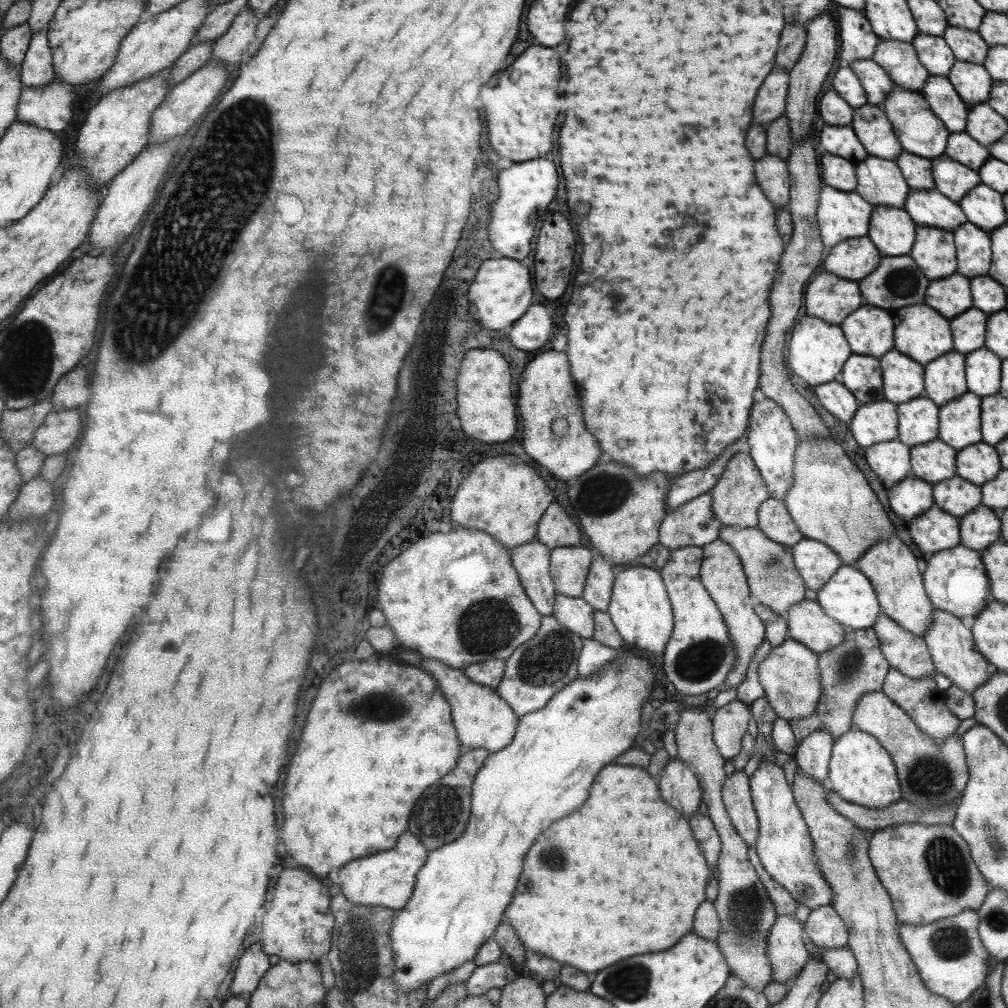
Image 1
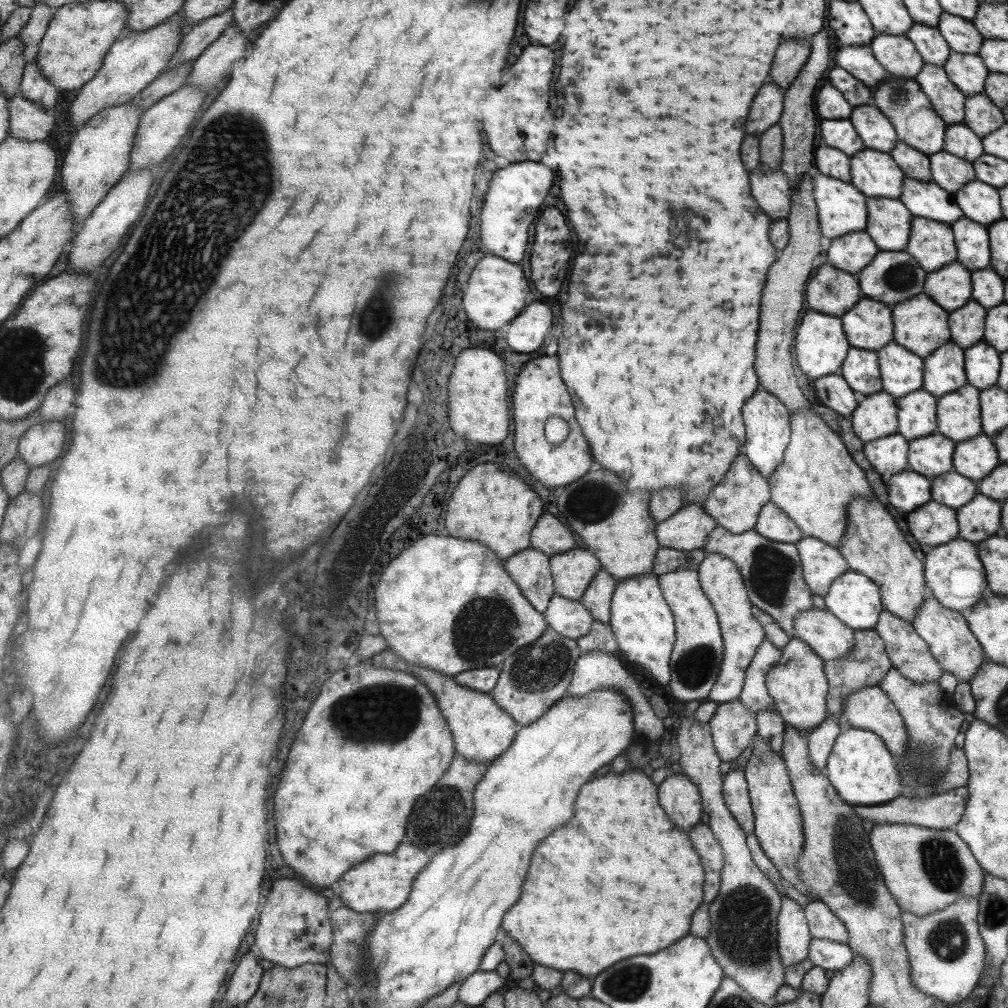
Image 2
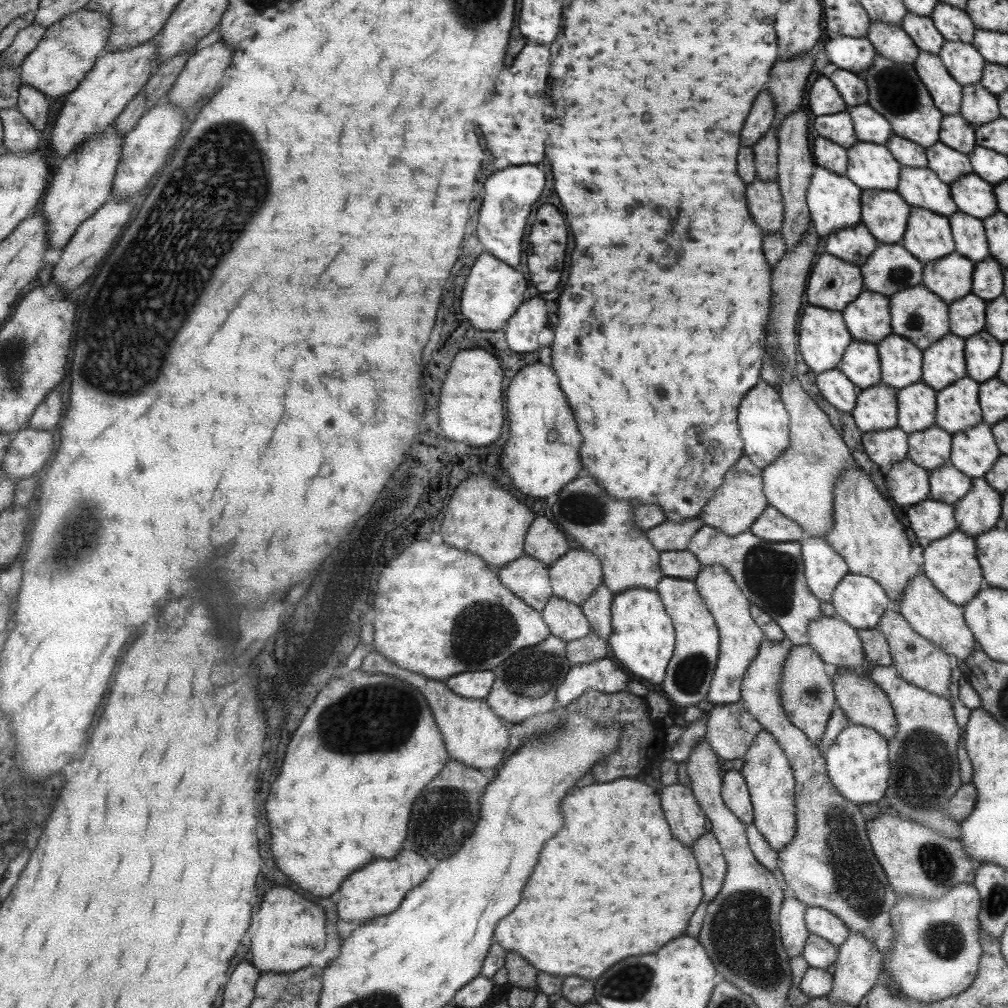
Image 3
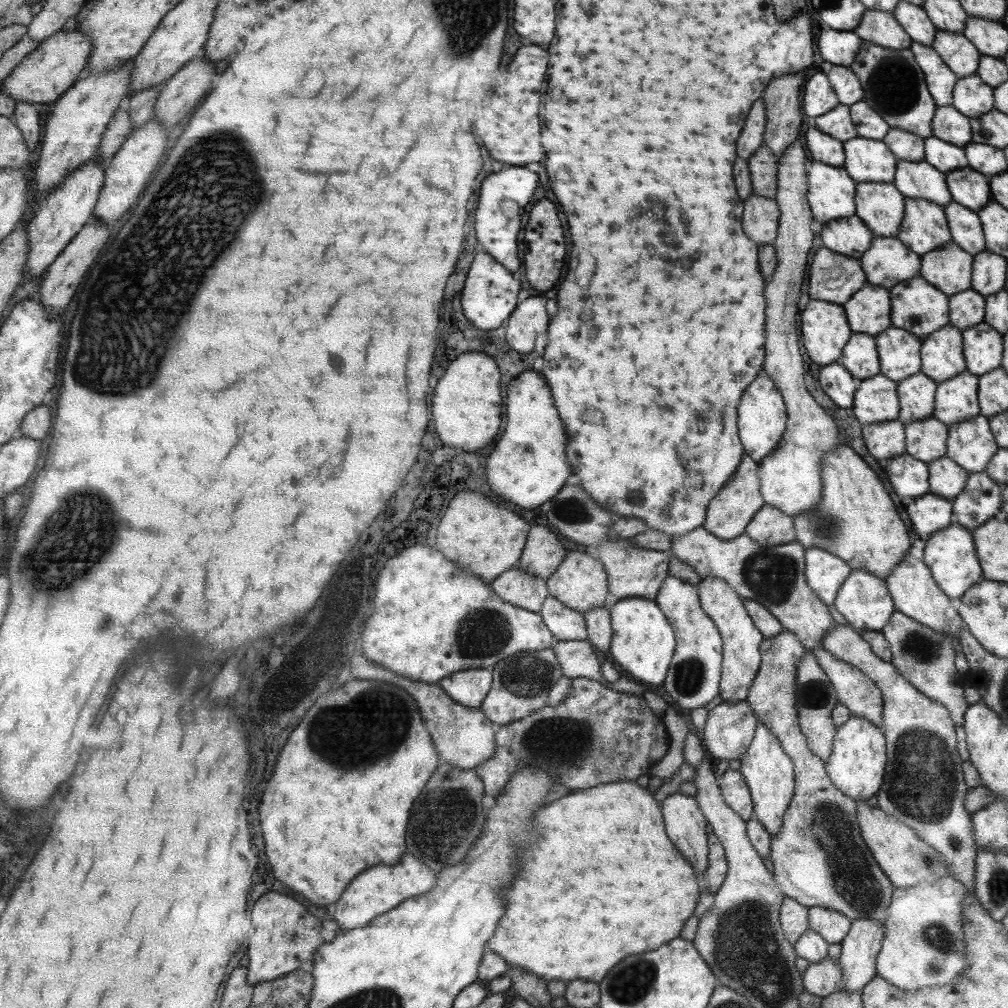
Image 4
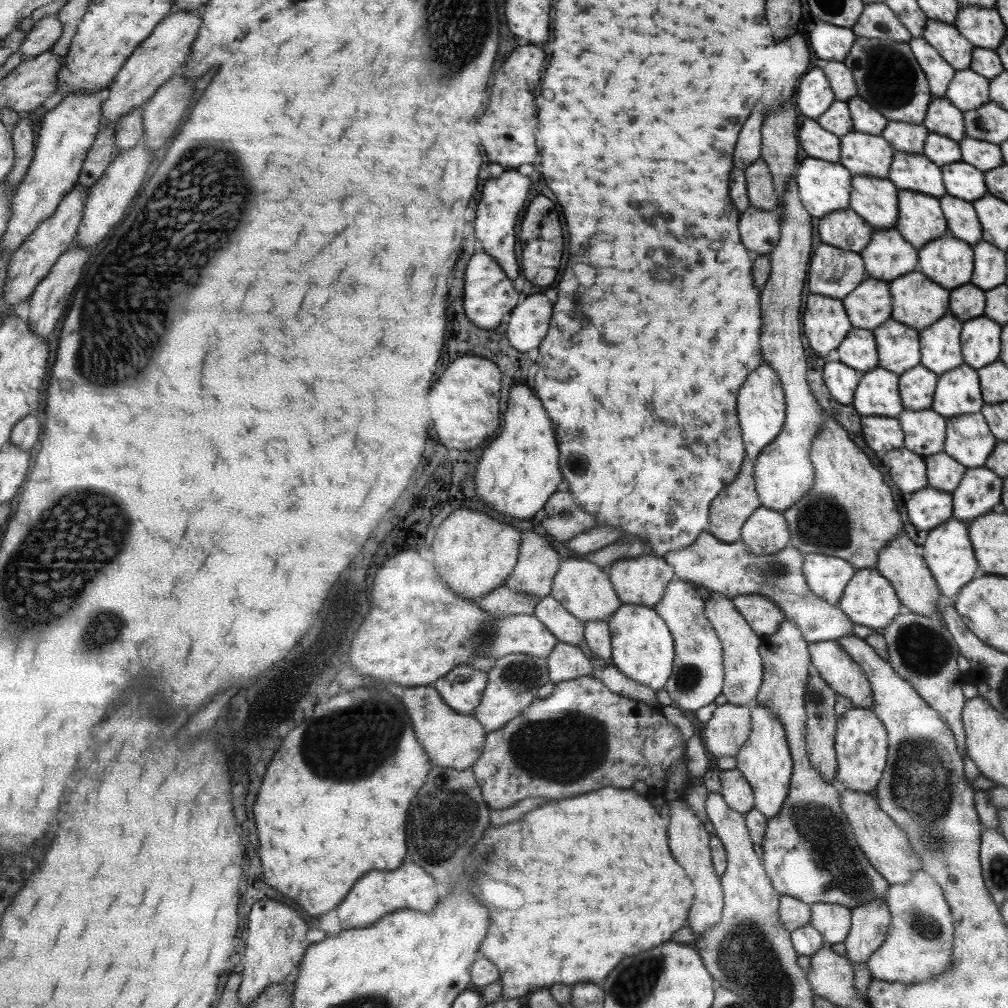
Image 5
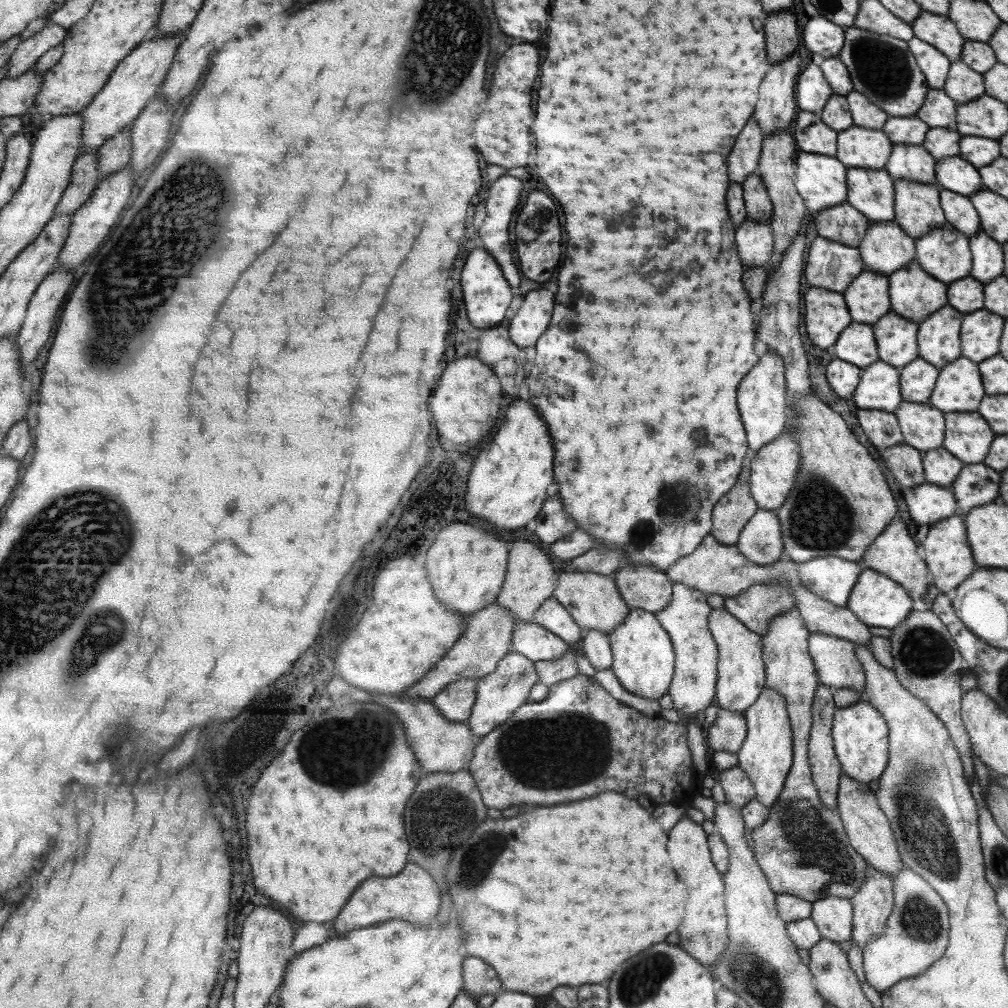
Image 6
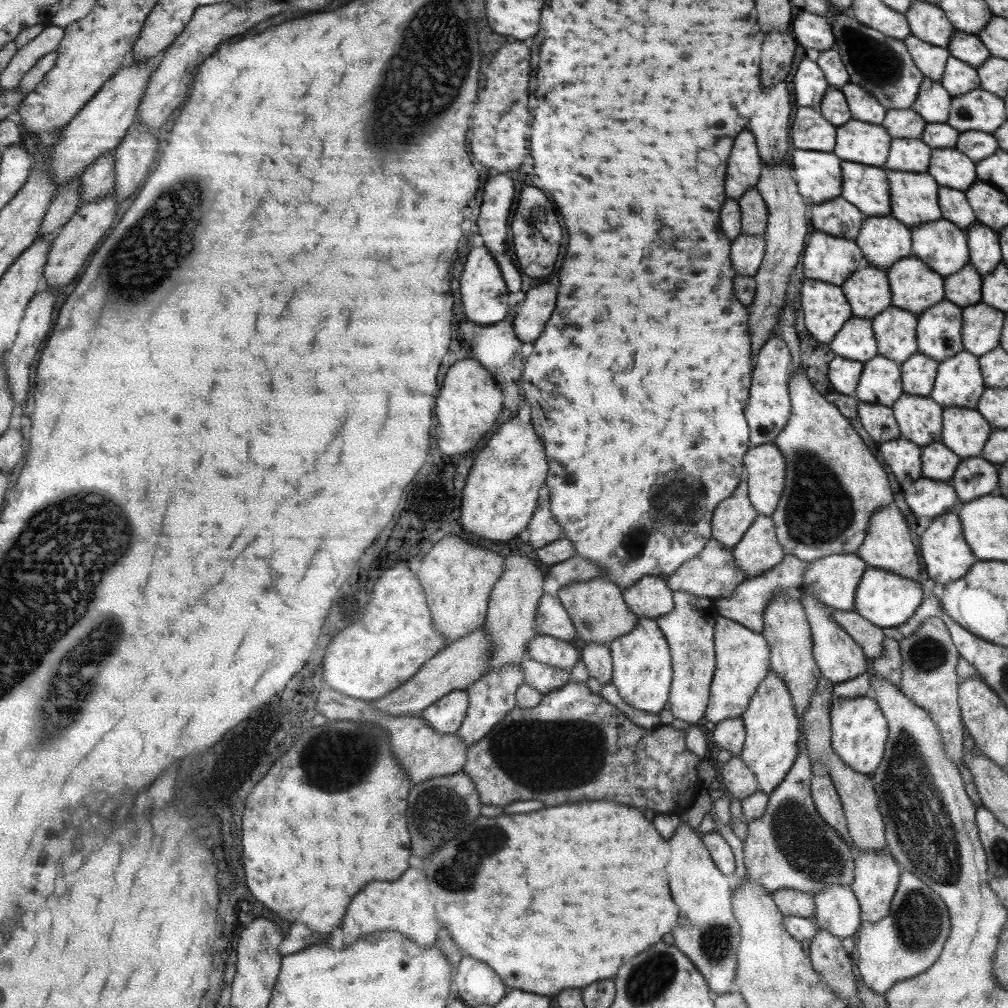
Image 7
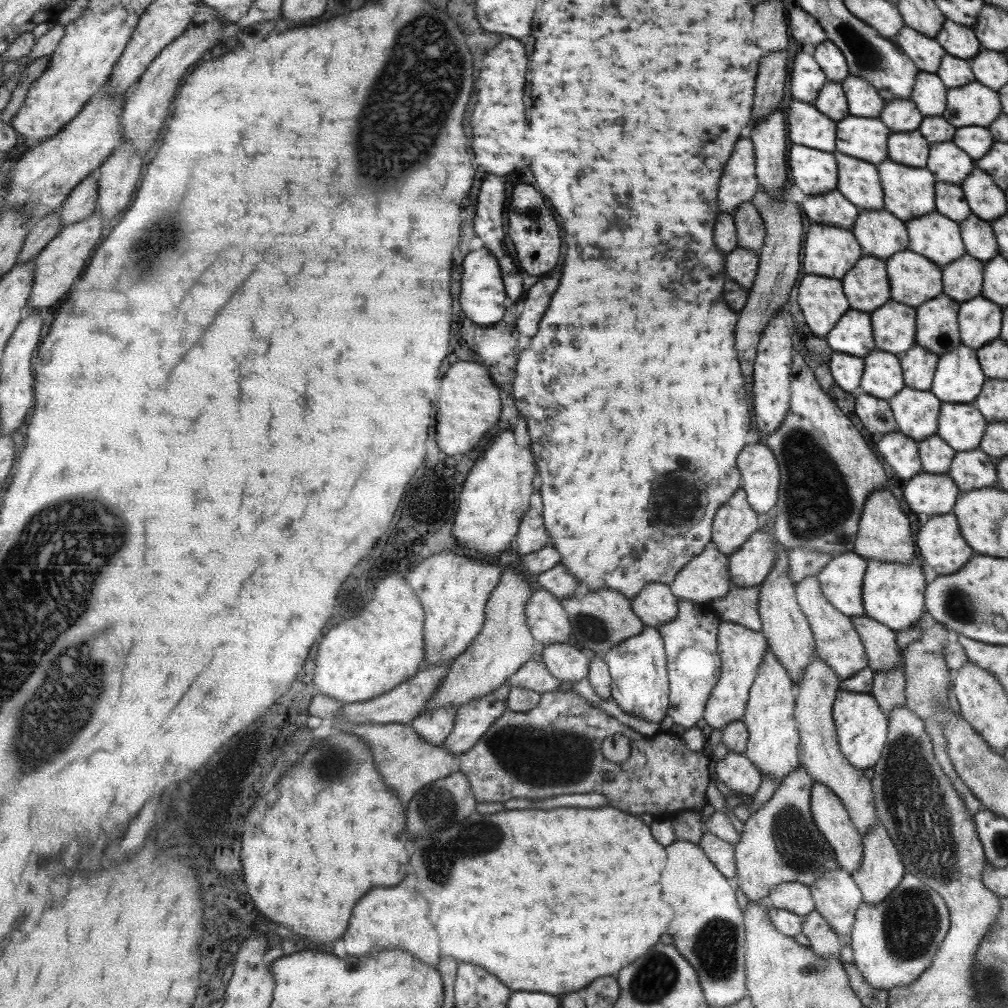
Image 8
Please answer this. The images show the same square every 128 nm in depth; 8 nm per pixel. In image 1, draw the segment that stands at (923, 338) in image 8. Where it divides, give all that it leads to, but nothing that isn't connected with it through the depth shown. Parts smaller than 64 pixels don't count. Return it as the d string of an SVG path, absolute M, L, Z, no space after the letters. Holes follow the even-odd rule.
M956 350L926 366L926 393L938 406L946 405L967 392L966 355Z

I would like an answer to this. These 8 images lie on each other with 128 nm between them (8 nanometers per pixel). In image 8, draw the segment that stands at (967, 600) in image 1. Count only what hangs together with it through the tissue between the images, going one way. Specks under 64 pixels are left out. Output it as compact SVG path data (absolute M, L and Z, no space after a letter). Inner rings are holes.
M952 513L931 517L918 533L918 556L938 575L960 570L972 556L972 548Z

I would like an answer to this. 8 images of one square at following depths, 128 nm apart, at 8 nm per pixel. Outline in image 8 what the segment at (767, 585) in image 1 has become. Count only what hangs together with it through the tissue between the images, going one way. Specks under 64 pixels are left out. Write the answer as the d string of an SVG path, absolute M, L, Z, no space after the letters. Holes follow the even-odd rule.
M710 541L707 548L680 570L669 586L677 598L695 603L726 597L730 591L728 558ZM866 615L853 618L855 630L863 639L867 656L870 659L869 667L875 671L895 670L902 664L903 655L899 653L896 644L896 634L890 627Z

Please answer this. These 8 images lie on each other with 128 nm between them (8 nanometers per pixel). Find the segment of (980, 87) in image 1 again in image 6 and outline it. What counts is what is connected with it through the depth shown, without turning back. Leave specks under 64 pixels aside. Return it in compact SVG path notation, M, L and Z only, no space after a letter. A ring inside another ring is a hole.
M921 10L919 18L913 24L915 38L930 43L942 51L951 62L962 60L963 46L966 40L960 30L947 16L931 14Z

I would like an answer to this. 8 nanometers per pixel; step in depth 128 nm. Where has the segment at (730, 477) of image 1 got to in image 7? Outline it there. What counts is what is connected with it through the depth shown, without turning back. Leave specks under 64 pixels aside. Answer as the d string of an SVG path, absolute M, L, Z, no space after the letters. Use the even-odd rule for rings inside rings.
M740 482L732 497L715 509L711 521L713 538L734 550L759 516L750 500L748 482Z

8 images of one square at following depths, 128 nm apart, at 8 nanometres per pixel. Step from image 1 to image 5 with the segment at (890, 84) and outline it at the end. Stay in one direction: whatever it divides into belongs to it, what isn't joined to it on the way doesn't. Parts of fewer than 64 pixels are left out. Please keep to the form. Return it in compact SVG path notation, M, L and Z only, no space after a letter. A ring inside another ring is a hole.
M818 22L808 34L812 51L819 59L845 62L855 45L856 36L848 27L834 26L828 22Z

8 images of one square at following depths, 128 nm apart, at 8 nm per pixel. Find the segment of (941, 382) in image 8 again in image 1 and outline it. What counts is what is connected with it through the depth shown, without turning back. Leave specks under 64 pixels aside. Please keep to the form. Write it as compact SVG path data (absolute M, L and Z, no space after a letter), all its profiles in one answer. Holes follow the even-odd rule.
M970 391L940 406L940 439L957 451L979 444L982 434L982 398Z

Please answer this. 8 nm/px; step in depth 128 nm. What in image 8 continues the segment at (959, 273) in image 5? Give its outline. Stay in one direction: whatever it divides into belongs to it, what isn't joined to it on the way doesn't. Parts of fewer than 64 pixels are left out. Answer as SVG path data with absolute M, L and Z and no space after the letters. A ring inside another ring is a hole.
M938 211L907 221L910 249L931 259L939 267L964 256L960 225Z

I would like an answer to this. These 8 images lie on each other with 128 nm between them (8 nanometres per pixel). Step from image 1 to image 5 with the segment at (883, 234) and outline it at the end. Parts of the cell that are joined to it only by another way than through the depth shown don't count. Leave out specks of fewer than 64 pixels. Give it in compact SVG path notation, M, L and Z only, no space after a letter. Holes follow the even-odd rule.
M855 175L851 209L874 230L892 229L899 222L899 188L890 178Z

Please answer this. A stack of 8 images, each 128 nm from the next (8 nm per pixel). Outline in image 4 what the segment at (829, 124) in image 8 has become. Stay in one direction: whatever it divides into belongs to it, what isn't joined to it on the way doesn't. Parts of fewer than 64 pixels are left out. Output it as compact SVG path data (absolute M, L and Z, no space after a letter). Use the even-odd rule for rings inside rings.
M810 126L806 135L808 151L812 160L828 163L828 166L843 167L846 164L846 150L840 140Z

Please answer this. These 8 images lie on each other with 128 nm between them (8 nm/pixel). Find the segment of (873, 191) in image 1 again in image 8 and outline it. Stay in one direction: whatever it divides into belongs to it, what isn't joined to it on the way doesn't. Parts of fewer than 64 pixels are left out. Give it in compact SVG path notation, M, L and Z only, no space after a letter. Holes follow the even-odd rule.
M849 114L838 122L838 143L841 154L851 155L864 162L880 163L890 158L887 142L891 129L881 118L864 118Z

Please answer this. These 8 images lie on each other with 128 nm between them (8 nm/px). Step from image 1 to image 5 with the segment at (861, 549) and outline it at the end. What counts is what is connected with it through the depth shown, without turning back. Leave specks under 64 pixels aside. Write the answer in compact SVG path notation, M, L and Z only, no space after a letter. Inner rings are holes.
M794 176L788 182L786 194L782 196L782 236L779 244L769 253L771 276L763 291L763 354L764 362L779 374L783 390L786 391L786 420L782 432L772 444L764 448L755 464L755 490L762 506L784 513L789 507L802 501L815 484L815 464L811 460L814 440L824 430L827 420L822 406L810 390L807 370L808 361L802 348L800 328L800 306L802 290L806 282L808 260L812 252L812 224L810 212L804 206L799 182Z

